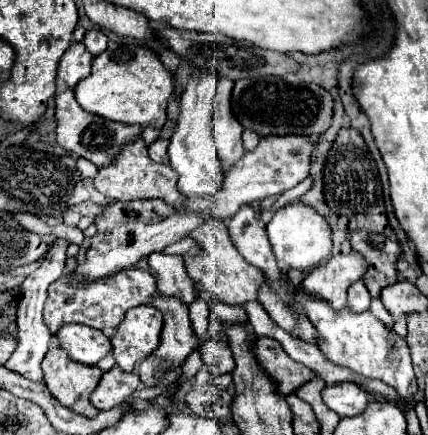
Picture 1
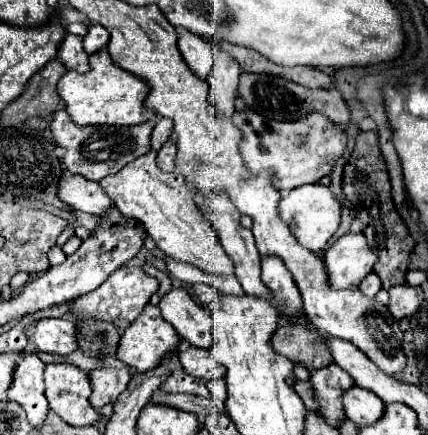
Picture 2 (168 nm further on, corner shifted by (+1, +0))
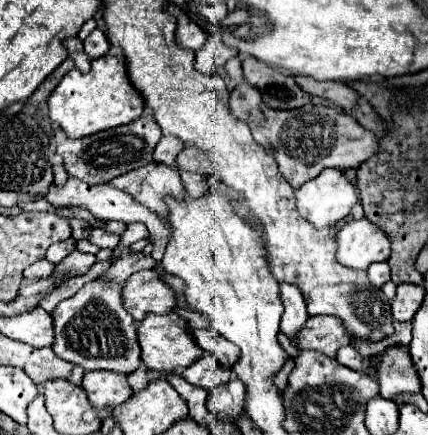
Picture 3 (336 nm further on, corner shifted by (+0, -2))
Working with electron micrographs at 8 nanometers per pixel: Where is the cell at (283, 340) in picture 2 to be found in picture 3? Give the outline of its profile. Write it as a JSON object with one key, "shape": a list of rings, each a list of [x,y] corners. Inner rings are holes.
{"shape":[[[315,315],[307,319],[307,325],[297,335],[297,347],[315,349],[327,357],[335,357],[341,347],[351,343],[351,339],[353,337],[347,333],[341,319],[333,315]]]}

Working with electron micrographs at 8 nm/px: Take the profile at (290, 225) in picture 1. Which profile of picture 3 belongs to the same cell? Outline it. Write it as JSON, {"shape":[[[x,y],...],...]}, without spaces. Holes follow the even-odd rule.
{"shape":[[[323,169],[321,175],[297,189],[297,207],[315,227],[333,227],[343,221],[359,201],[357,187],[339,169]]]}

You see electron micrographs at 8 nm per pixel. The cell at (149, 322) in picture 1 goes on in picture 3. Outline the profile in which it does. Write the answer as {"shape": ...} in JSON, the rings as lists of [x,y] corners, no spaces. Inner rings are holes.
{"shape":[[[165,313],[165,315],[147,315],[137,325],[137,335],[141,343],[141,357],[147,369],[155,371],[181,371],[187,369],[195,359],[203,355],[203,349],[195,343],[195,339],[189,333],[189,325],[183,317],[177,313]]]}

